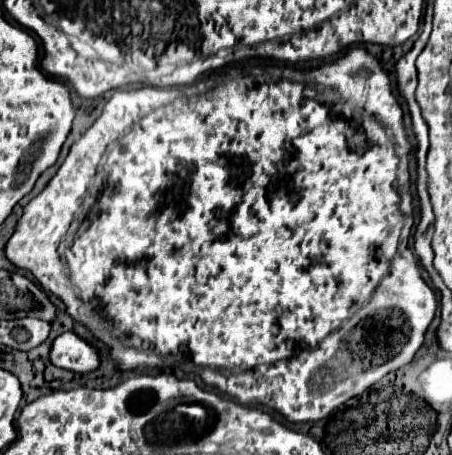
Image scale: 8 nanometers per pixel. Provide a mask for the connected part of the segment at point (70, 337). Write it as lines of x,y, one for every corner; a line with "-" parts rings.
62,333
52,341
50,361
56,367
78,371
78,373
92,371
100,363
96,349
90,347
80,337
76,337
74,333

